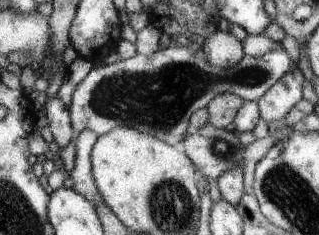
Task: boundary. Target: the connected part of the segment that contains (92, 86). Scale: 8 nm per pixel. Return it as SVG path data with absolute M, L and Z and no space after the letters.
M188 46L167 47L156 50L147 56L136 53L131 58L117 63L90 68L71 93L68 106L71 128L75 133L87 129L99 136L118 126L131 126L140 133L150 134L168 145L180 147L181 141L189 131L192 113L204 108L216 95L224 92L240 96L244 102L258 100L288 71L291 63L282 47L275 48L258 57L243 55L242 59L230 69L212 67L202 49L191 50Z

